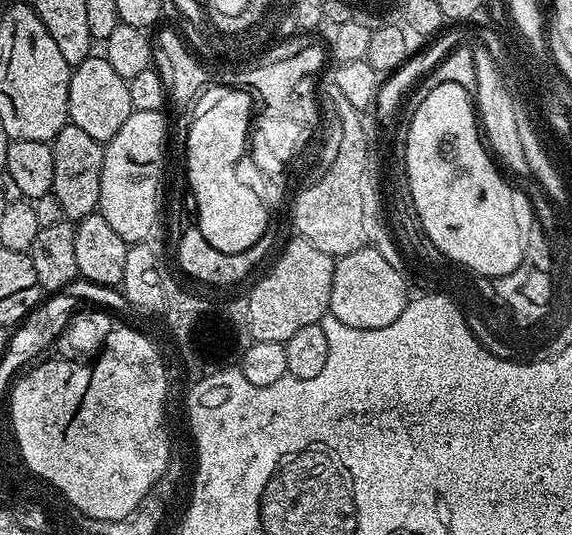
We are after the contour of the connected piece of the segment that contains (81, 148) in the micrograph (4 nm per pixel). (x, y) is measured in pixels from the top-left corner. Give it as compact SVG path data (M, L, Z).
M70 122L55 135L53 150L53 186L51 191L68 221L78 222L92 215L99 207L101 194L101 170L104 145L89 138L81 126Z

